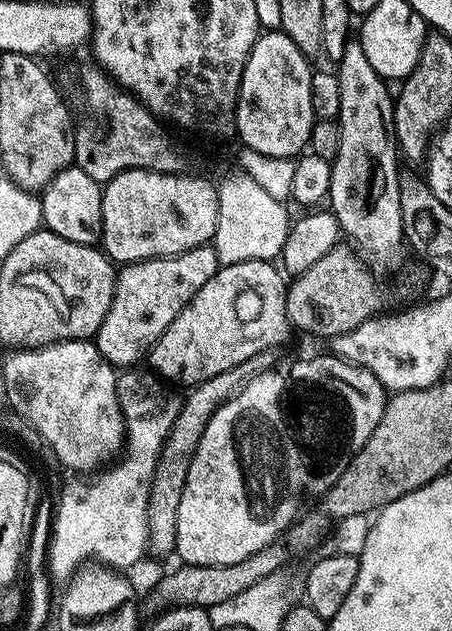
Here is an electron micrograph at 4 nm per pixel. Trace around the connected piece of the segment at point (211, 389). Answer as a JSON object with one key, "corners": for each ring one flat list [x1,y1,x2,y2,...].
{"corners":[[272,351,260,352,247,362,235,366,231,370,223,370,223,374,215,374,215,378,207,378,201,384,192,385,188,389,189,397,180,401,177,417,161,446,157,465,154,466,151,488,147,498,147,545,148,555,173,556,177,550,177,535,179,534,179,501,183,499,183,486,187,482,187,470,191,466,191,458,197,449,199,438,214,410,234,395,242,384,252,379,260,372,268,371,274,367,274,353]]}

